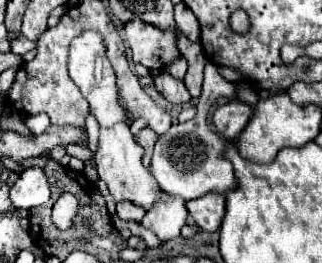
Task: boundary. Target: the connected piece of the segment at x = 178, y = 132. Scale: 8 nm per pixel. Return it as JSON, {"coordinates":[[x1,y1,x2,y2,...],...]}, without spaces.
{"coordinates":[[207,63,205,67,205,81,203,81,203,93,199,97,199,107,197,107,197,115,187,121,187,123,179,123,173,125,165,135,161,135,155,143,155,151,153,151,153,159,151,159,151,175,157,179,159,187,169,193,169,195,179,195,185,201,189,199,197,199,201,195,205,195,207,191,219,191,225,193,227,189,235,187,235,177,233,177,233,167,221,159,221,151,223,151,223,139,213,133,207,125,207,111,216,100,223,96,229,99,236,97,237,87,233,83,227,83,219,73,217,73,217,65]]}

